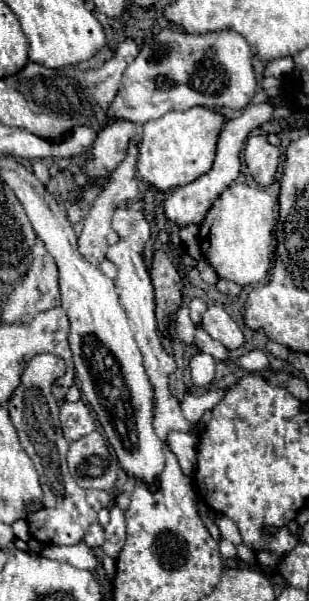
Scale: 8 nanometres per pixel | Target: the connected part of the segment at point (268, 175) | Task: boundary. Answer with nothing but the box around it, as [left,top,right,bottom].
[244,135,281,185]

